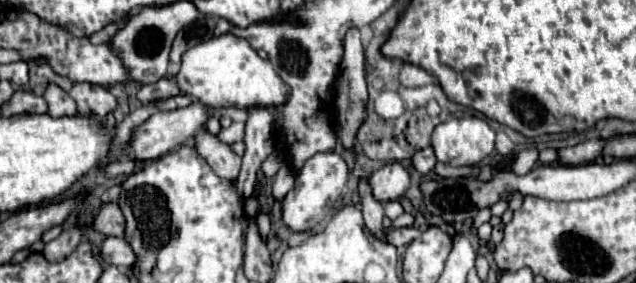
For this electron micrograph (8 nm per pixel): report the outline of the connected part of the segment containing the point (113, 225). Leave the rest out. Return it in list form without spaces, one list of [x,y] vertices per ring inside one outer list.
[[[104,203],[98,215],[92,219],[92,227],[102,235],[122,237],[124,235],[124,217],[116,203]]]

